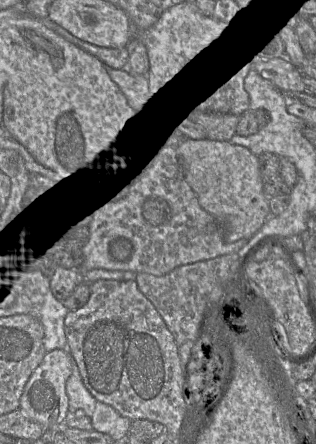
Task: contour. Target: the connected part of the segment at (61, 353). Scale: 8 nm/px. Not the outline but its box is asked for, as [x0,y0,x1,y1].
[19,349,72,426]

